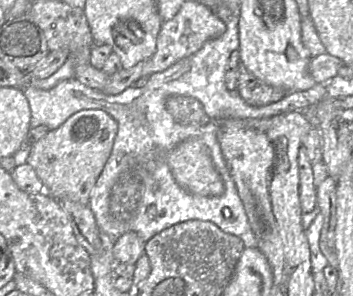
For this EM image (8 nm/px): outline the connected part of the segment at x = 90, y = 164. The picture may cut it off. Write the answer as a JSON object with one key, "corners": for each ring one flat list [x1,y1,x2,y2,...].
{"corners":[[98,109,79,111,30,146,26,164,34,168,44,185,44,192,51,197,88,204,91,191,110,157,117,131,117,121,107,112]]}

